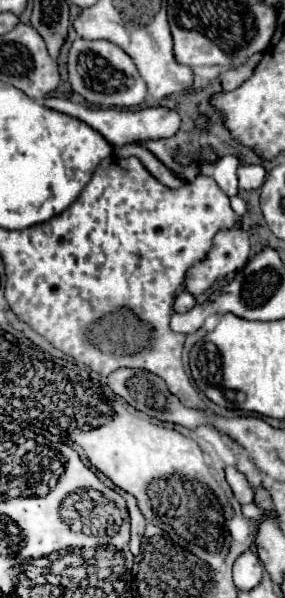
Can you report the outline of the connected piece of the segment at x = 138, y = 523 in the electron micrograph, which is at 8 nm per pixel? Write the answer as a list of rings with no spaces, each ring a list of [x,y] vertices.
[[[124,494],[126,502],[128,502],[128,510],[130,510],[130,533],[131,538],[129,542],[129,549],[134,556],[140,552],[142,544],[142,534],[144,534],[146,528],[146,520],[138,508],[138,502],[134,496],[130,494]]]

